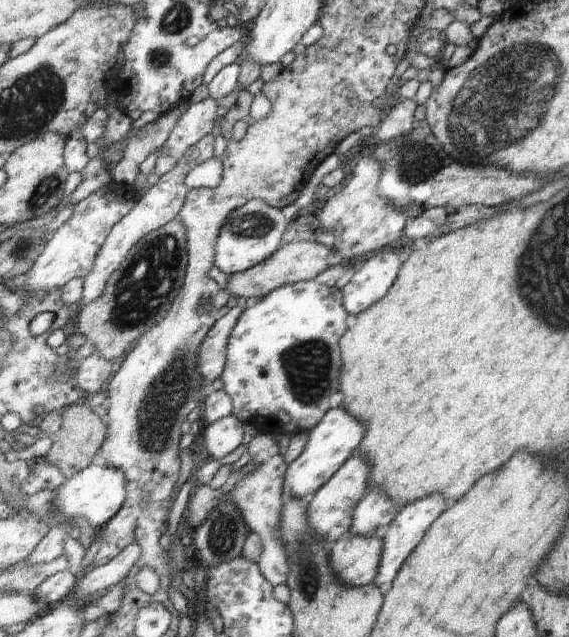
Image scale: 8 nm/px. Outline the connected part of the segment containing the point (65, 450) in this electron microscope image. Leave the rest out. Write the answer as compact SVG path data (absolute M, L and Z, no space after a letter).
M85 401L69 406L62 411L62 415L62 428L50 437L53 444L45 458L54 463L65 477L74 477L92 466L92 458L96 457L106 441L108 427L106 421L100 417L100 411L90 408Z

